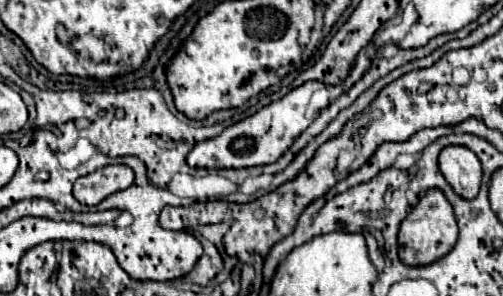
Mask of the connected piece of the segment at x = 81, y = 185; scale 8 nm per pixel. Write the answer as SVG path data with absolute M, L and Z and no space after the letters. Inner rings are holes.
M108 165L76 181L76 199L84 205L98 205L108 195L130 187L134 171L126 165Z

